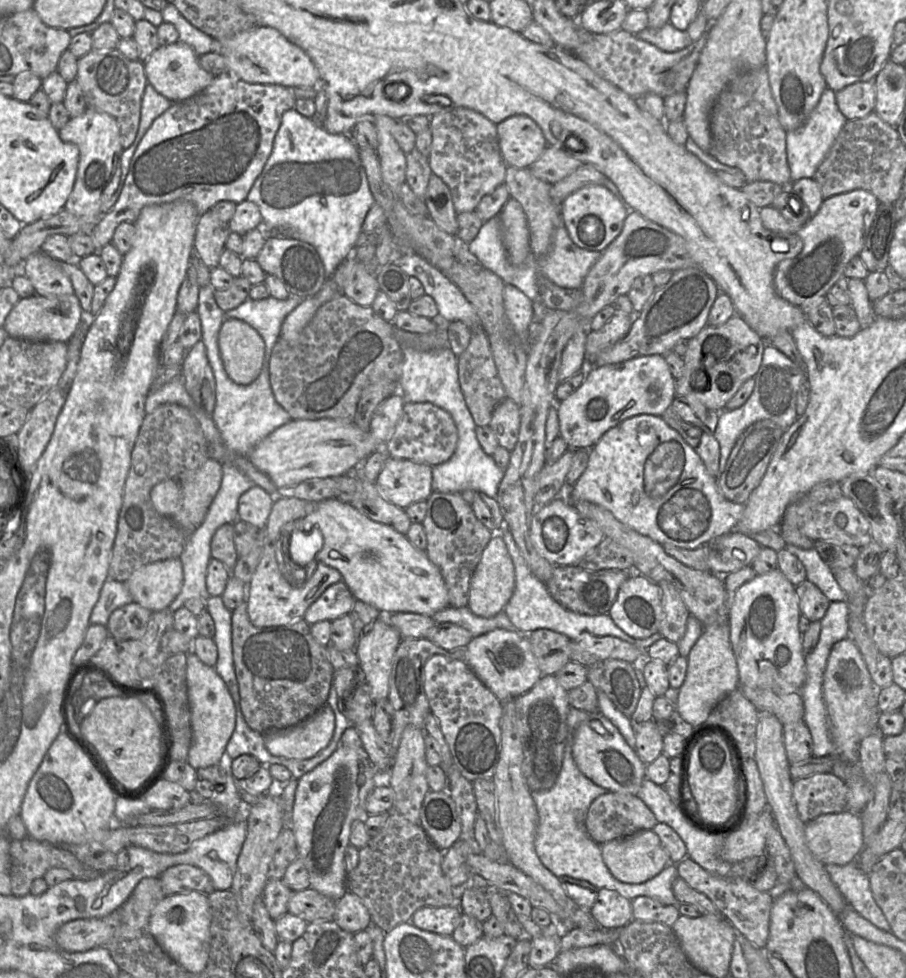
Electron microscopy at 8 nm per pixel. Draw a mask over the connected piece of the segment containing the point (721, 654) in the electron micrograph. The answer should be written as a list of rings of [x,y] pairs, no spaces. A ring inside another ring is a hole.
[[[729,622],[722,625],[709,625],[703,632],[687,656],[687,671],[684,683],[679,689],[676,710],[693,729],[704,723],[717,703],[738,690],[738,669],[732,651]]]

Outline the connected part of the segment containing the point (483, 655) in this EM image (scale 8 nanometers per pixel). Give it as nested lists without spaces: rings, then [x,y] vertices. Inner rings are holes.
[[[495,629],[472,638],[466,647],[467,663],[479,680],[502,703],[527,693],[543,676],[526,634]]]

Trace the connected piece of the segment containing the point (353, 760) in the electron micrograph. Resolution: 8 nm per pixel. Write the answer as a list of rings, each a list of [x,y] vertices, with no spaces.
[[[339,745],[329,758],[298,779],[291,828],[296,839],[298,858],[304,861],[309,874],[310,888],[336,901],[347,892],[348,873],[344,857],[350,845],[351,825],[353,821],[368,815],[365,810],[366,798],[380,781],[385,781],[385,774],[376,770],[363,747],[350,748],[343,745]]]

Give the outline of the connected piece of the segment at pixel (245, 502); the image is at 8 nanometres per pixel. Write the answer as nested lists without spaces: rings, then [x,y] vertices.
[[[259,486],[244,492],[238,501],[238,520],[247,522],[259,530],[266,526],[275,496]]]

